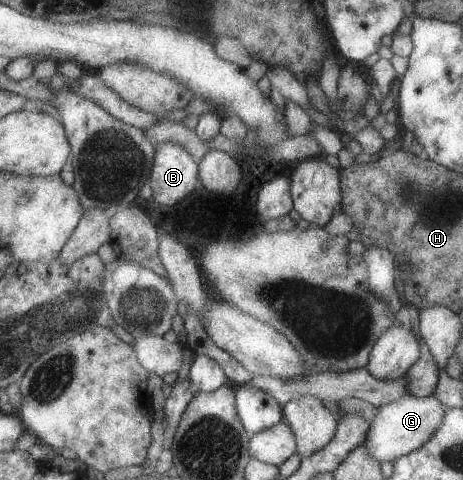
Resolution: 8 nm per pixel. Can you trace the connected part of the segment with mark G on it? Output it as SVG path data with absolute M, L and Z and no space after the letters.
M405 395L383 406L374 408L370 417L370 425L367 430L367 438L364 442L367 452L381 462L391 462L400 456L419 450L441 426L443 416L447 412L447 406L441 404L434 395L428 397L416 397Z

